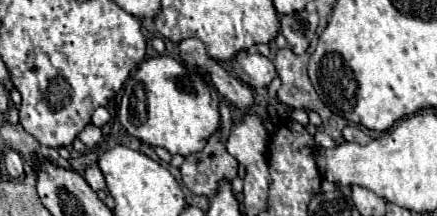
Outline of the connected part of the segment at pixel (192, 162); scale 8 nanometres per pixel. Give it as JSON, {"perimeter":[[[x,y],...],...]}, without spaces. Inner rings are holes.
{"perimeter":[[[217,131],[207,139],[207,145],[201,151],[185,157],[181,175],[191,193],[211,199],[217,193],[221,179],[233,181],[237,177],[237,159],[227,153]]]}

